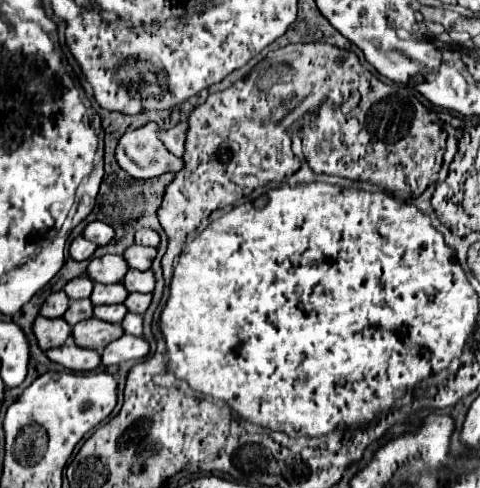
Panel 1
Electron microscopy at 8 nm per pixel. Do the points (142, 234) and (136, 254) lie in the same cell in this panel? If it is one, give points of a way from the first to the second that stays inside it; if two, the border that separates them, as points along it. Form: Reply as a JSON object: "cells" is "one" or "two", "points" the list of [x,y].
{"cells":"two","points":[[134,244],[156,248]]}

